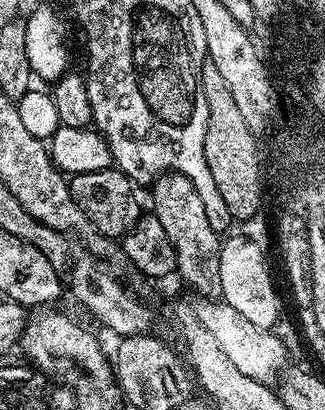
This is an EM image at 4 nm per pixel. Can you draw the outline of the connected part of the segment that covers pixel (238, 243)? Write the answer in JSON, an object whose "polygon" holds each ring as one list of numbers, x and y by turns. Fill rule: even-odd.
{"polygon":[[230,234,222,242,219,253,220,298,231,309,243,316,251,325,259,325,259,329,272,331,273,326,282,314,281,303,277,300,277,287,273,284,273,275,269,272,269,263,265,260,265,251,253,239,244,239,241,235]]}

